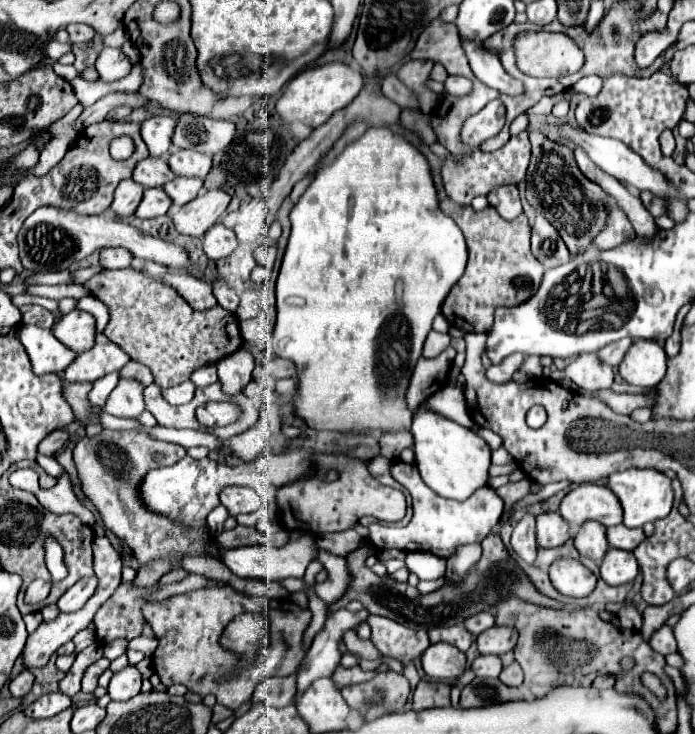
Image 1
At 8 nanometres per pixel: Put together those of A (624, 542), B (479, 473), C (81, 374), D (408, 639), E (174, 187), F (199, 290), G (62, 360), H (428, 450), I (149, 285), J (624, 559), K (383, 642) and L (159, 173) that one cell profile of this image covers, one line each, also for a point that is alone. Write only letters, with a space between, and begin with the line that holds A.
A
B H
C
D K
E
F
G
I
J
L

